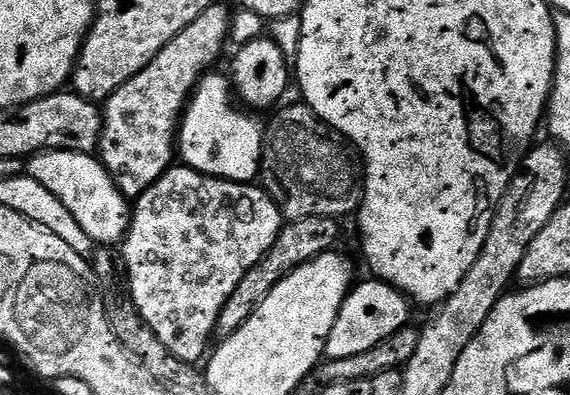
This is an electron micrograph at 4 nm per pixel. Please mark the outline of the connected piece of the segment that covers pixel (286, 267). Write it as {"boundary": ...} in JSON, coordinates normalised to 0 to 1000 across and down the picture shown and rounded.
{"boundary":[[[528,549],[498,562],[496,582],[491,585],[486,610],[479,610],[472,641],[465,641],[465,651],[458,651],[458,661],[451,661],[451,671],[444,671],[444,681],[437,681],[430,701],[423,701],[423,722],[416,722],[402,762],[395,762],[395,782],[388,782],[388,803],[381,803],[375,856],[389,863],[409,853],[409,843],[416,843],[416,833],[423,833],[423,823],[430,823],[430,813],[437,813],[437,803],[451,792],[451,772],[458,772],[458,762],[472,752],[475,734],[502,696],[512,696],[532,666],[549,661],[556,648],[582,633],[595,605],[591,567],[588,554],[577,549]]]}

